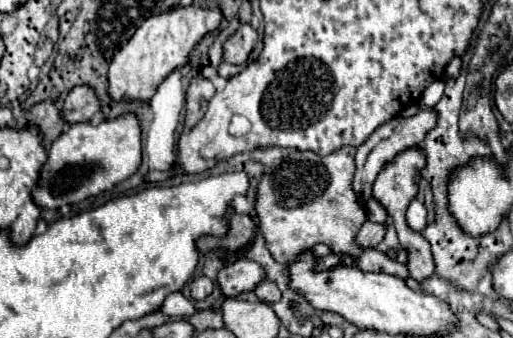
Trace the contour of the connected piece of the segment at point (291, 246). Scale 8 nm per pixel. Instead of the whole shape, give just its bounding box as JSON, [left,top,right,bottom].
[257,147,407,279]

